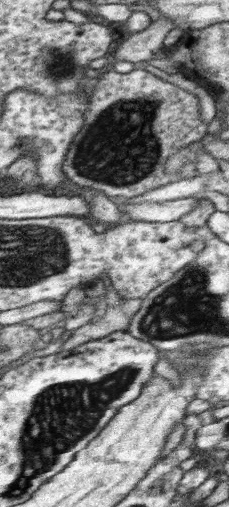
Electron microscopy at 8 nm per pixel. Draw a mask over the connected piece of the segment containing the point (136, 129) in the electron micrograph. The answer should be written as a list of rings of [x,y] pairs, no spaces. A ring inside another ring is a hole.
[[[135,68],[129,73],[118,73],[113,69],[105,72],[94,87],[90,87],[90,98],[91,108],[85,113],[84,127],[72,141],[64,165],[71,184],[97,190],[107,197],[129,199],[183,179],[191,179],[195,175],[195,163],[191,161],[178,173],[163,173],[163,169],[167,170],[167,157],[175,155],[187,143],[200,141],[206,134],[208,125],[201,120],[199,98],[193,92],[153,77],[153,73],[147,72],[147,69]]]

